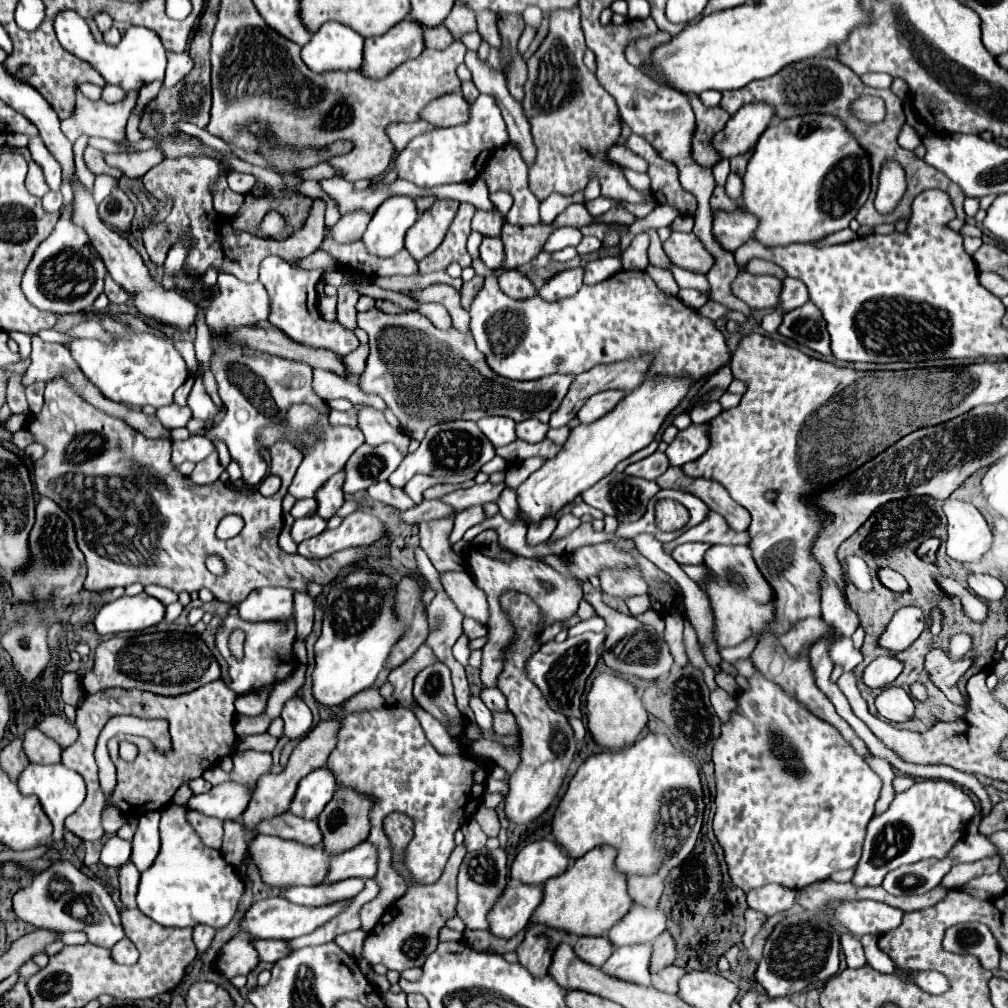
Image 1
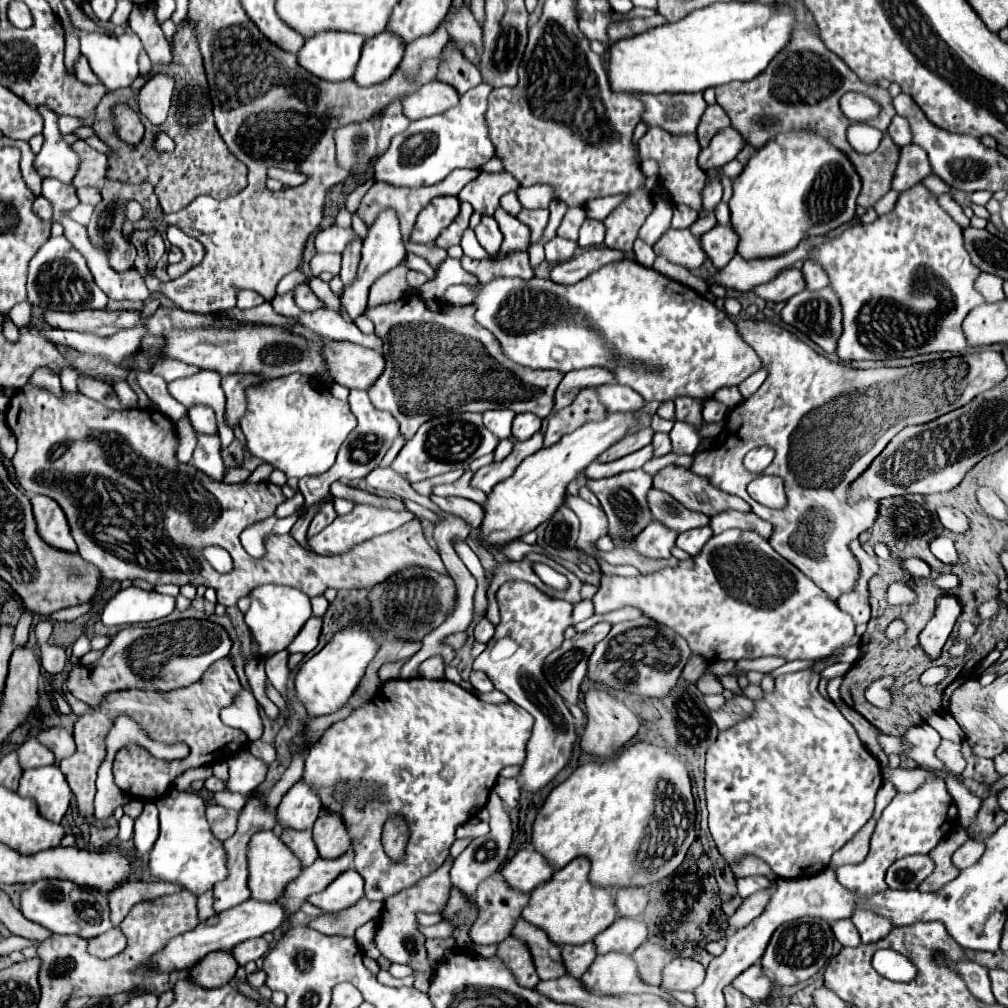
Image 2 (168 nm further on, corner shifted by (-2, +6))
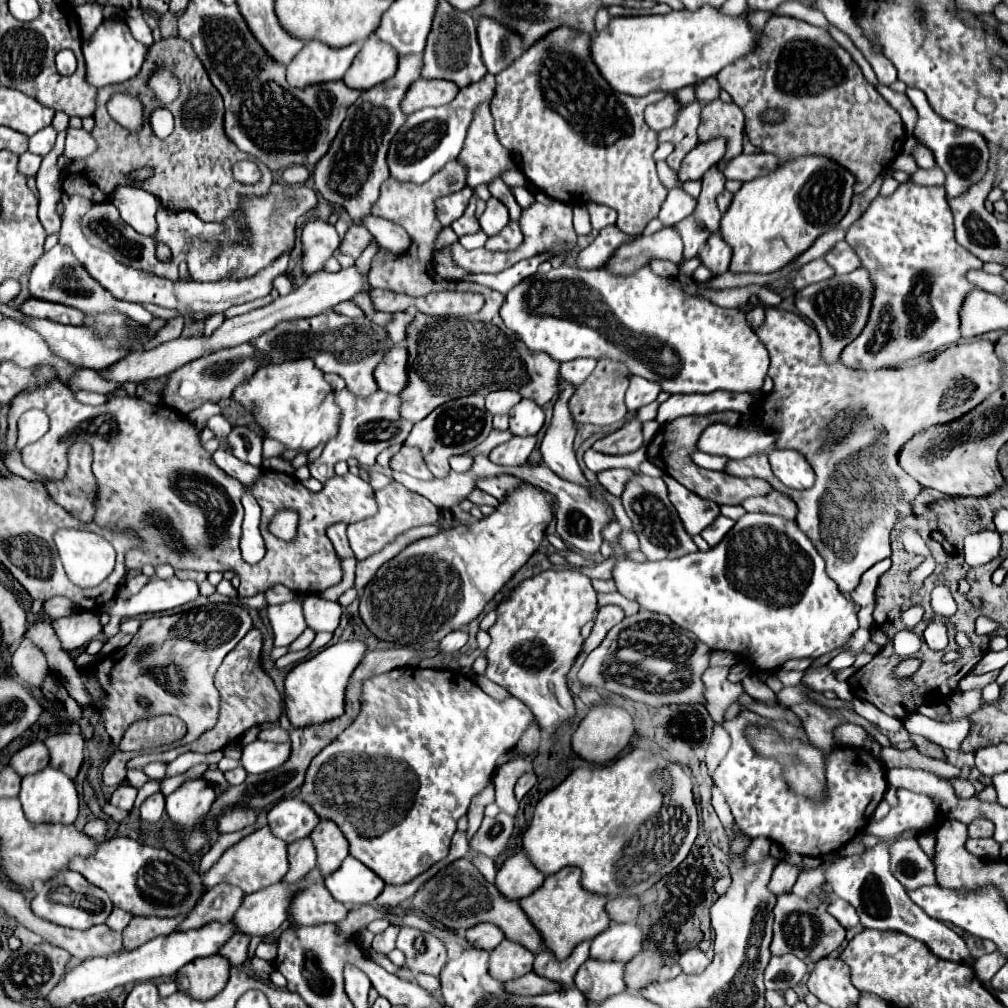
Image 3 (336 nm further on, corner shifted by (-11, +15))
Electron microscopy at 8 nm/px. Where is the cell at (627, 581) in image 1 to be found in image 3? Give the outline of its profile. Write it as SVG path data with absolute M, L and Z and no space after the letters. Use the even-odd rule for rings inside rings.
M663 475L661 479L667 485L669 499L671 499L681 523L683 523L683 529L691 537L699 535L719 515L719 507L715 503L703 501L701 497L695 497L695 493L689 493L689 489L679 485L669 475Z

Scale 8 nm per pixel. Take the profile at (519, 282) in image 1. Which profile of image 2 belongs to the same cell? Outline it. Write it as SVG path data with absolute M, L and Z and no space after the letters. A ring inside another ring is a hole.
M498 252L494 256L488 256L484 260L472 260L468 256L462 256L462 266L476 274L478 281L488 283L494 278L522 278L522 280L530 280L534 278L534 272L530 268L528 262L528 252Z

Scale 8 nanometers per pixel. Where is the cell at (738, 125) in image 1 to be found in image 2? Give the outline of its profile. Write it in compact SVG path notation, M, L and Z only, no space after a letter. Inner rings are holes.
M726 128L710 140L706 150L702 150L702 154L698 156L698 166L704 172L708 172L712 168L720 168L726 162L734 160L736 154L742 150L742 146L744 146L742 136L734 128Z

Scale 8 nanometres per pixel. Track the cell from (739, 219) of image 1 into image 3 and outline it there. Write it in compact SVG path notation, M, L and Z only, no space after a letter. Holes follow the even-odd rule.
M713 233L705 247L701 249L699 257L701 257L701 263L705 267L709 267L715 275L721 275L723 271L729 269L729 263L731 263L731 255L733 255L733 249L731 245L721 237L721 233Z

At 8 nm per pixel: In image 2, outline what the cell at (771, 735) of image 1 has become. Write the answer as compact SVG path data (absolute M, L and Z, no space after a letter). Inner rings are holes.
M812 670L778 676L776 678L776 690L772 694L764 694L764 698L754 702L756 704L754 714L748 716L746 720L734 724L726 732L722 732L718 736L718 740L706 752L704 790L706 790L706 806L708 806L708 828L710 828L710 834L718 846L720 854L726 858L726 862L734 862L742 854L756 854L764 862L768 862L768 866L772 868L772 872L778 878L802 878L802 866L804 866L804 876L814 876L814 874L822 872L824 868L828 868L832 854L836 850L840 850L870 820L870 816L874 812L876 792L882 786L880 762L864 748L854 726L838 712L838 708L830 700L820 696L818 682L820 682L820 674L816 674Z

